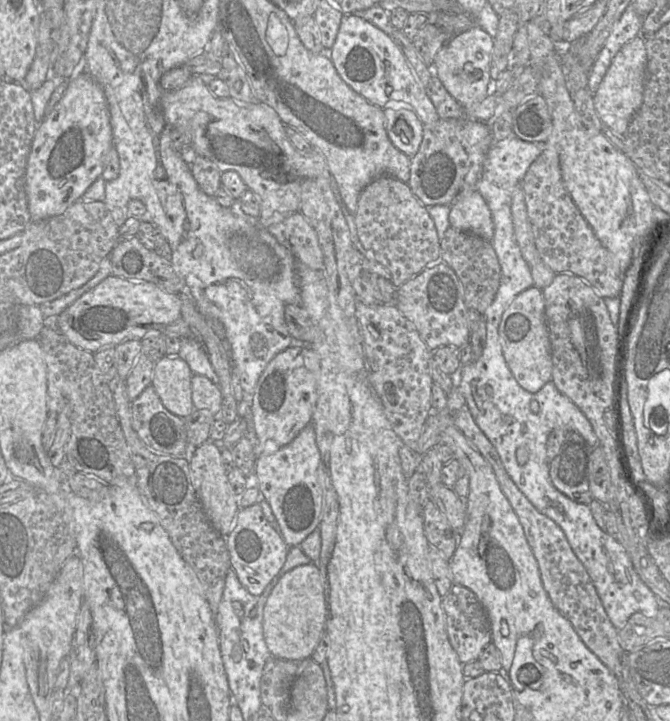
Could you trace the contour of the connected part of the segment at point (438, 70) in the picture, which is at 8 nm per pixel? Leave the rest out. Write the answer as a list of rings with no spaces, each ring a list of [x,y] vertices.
[[[477,24],[453,36],[436,54],[433,73],[451,96],[462,106],[479,103],[487,96],[494,38]]]

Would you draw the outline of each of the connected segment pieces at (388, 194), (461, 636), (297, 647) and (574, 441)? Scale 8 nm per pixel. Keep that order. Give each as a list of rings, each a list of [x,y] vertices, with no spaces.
[[[377,176],[365,186],[358,199],[355,223],[362,245],[367,250],[372,251],[375,258],[390,271],[392,275],[391,282],[396,288],[424,269],[442,261],[440,239],[426,206],[419,202],[407,183],[393,176]]]
[[[453,585],[442,597],[445,612],[446,631],[452,648],[462,664],[478,660],[484,648],[491,643],[491,627],[487,613],[476,595],[461,585]]]
[[[316,563],[297,566],[286,572],[271,591],[263,612],[263,635],[272,657],[302,661],[311,658],[325,632],[326,600],[323,578]]]
[[[568,431],[559,454],[549,461],[553,486],[571,500],[586,505],[594,500],[589,488],[592,450],[581,435]]]

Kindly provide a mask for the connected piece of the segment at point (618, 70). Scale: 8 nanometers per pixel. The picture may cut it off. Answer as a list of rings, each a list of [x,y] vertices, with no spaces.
[[[639,35],[626,43],[613,58],[603,80],[593,95],[600,121],[615,133],[624,136],[630,121],[643,102],[647,67],[645,38]]]

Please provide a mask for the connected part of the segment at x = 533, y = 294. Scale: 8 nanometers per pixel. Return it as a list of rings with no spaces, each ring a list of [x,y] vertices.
[[[533,285],[511,302],[501,318],[499,340],[508,368],[524,390],[536,393],[552,380],[551,341],[540,288]]]

